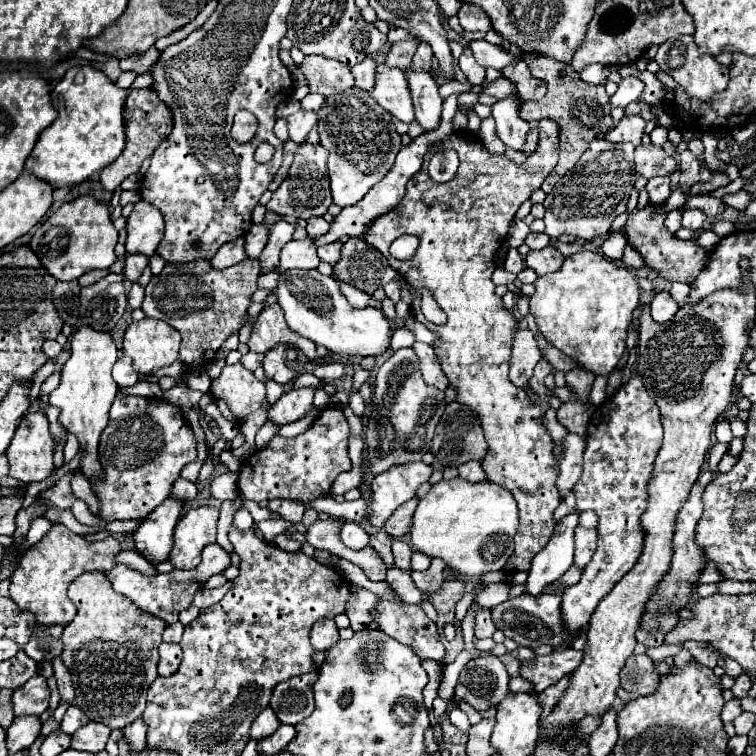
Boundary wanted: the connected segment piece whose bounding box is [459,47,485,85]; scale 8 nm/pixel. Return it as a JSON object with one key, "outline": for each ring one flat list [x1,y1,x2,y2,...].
{"outline":[[469,47,463,49,463,53,461,53,461,57,459,57,459,67,461,67,461,71,467,75,469,83,481,85,481,83,485,81,485,69,473,59,473,53,469,51]]}

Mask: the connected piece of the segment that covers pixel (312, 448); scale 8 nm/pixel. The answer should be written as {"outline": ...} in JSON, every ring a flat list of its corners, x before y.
{"outline":[[327,405,321,409,319,417,315,423,301,435,287,439,287,437,273,437,271,443,265,449,255,451,251,457,243,461,245,471,239,471,239,497,241,499,251,499,255,503,269,501,269,499,289,499,289,501,299,501,299,503,311,503,319,497,329,495,333,481,341,471,351,471,351,461,347,453,347,439,349,439,349,425,347,419,343,417,343,411,339,405]]}

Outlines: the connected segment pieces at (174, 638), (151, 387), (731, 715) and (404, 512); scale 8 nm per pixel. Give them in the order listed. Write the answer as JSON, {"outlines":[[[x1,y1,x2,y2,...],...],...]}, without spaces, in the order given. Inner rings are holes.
{"outlines":[[[177,621,177,623,167,625,167,629,165,629,165,633,163,633,163,641,179,643,179,641,181,641,181,635,183,635,183,625]],[[139,380,134,386,121,388,119,391,124,395,138,395,150,399,160,399,163,395,163,390,158,383,151,383,145,380]],[[733,697,731,701,727,701,723,705,723,711,721,711,721,721,723,723,731,723,737,715,741,715,743,709,741,709,741,699,739,697]],[[411,499,411,501,403,503,403,505,385,521,383,529,385,529,391,537,395,537,395,539,403,537,403,535,411,529,411,517,413,517,413,511,415,511,417,503,419,503,419,499]]]}

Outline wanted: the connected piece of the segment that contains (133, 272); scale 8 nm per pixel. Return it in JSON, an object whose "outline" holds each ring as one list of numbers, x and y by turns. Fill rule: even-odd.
{"outline":[[127,255,127,263,125,263,123,273,127,275,129,281,137,281,141,277,143,269,147,267,147,263,149,263,147,255]]}

